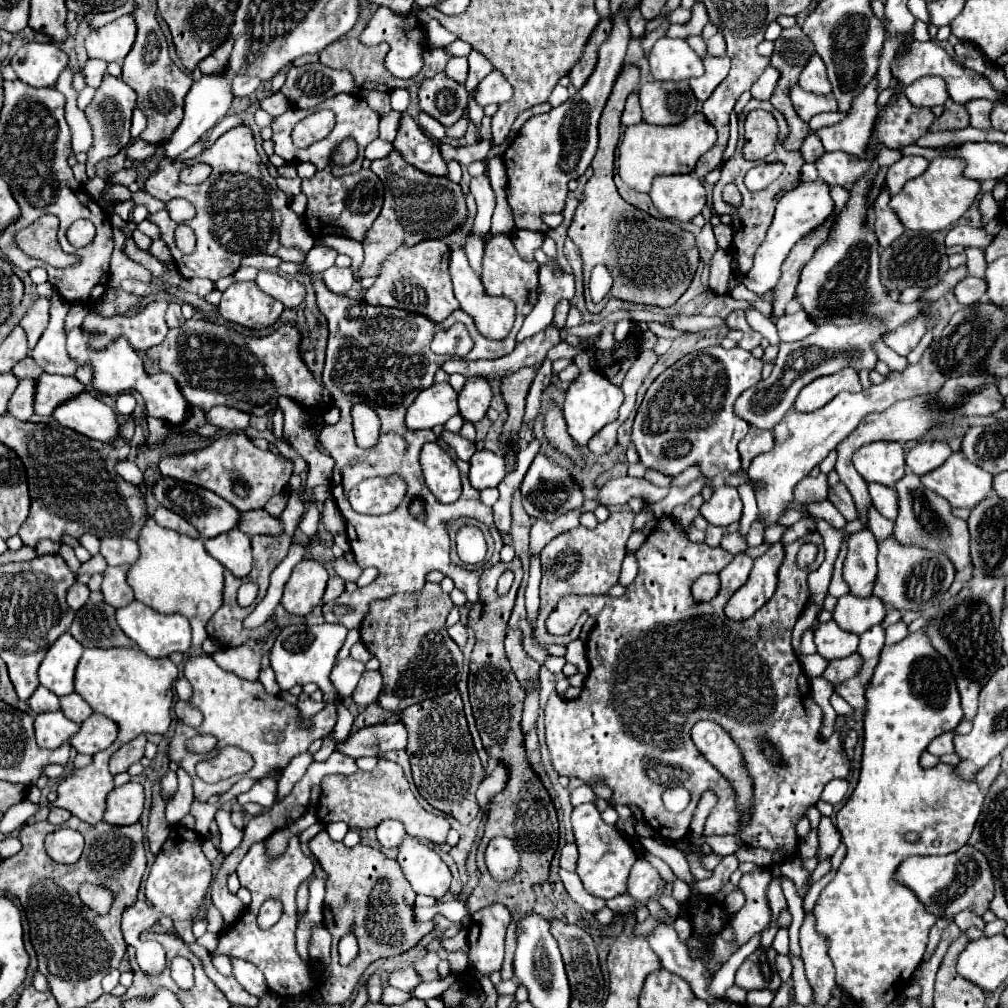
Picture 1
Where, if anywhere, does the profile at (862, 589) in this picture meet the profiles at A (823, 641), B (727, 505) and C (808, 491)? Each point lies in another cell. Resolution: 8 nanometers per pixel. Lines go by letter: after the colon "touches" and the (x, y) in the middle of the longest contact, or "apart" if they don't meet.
A: apart
B: apart
C: apart

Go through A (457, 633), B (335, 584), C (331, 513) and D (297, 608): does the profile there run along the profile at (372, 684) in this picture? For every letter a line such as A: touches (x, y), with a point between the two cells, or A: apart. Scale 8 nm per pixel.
A: apart
B: apart
C: apart
D: apart

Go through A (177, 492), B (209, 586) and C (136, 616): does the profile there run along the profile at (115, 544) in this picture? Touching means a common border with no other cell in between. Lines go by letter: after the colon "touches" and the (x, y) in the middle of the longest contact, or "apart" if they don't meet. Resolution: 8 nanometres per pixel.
A: apart
B: touches (139, 552)
C: apart

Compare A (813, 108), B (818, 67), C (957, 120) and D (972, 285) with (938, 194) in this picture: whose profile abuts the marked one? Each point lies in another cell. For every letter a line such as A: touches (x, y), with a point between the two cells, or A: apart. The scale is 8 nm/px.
A: apart
B: apart
C: apart
D: apart

